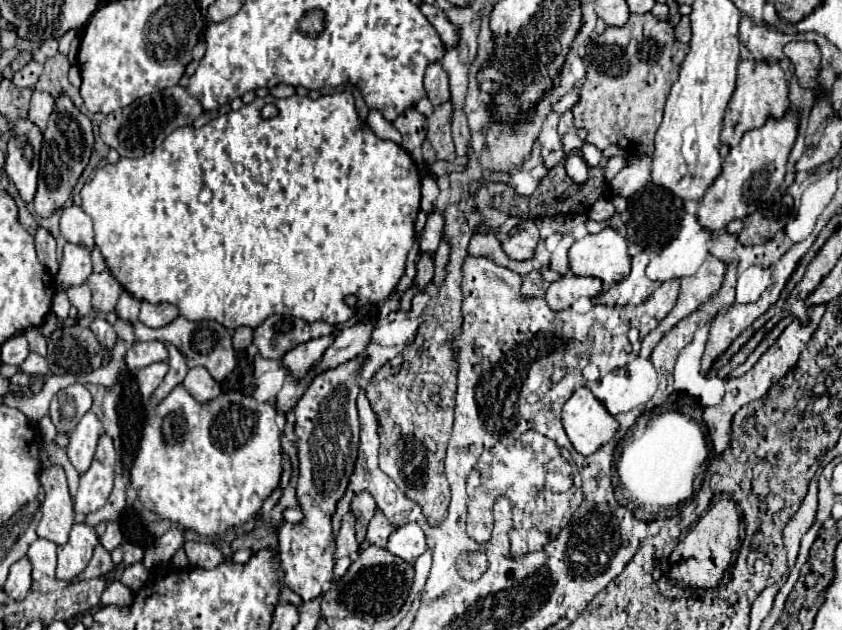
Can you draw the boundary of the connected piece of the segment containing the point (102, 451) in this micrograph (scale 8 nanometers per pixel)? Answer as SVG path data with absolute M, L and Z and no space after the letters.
M103 434L97 444L93 464L89 466L87 472L79 476L79 488L75 494L77 514L95 512L107 502L109 492L113 488L113 468L115 468L113 440L107 434Z

